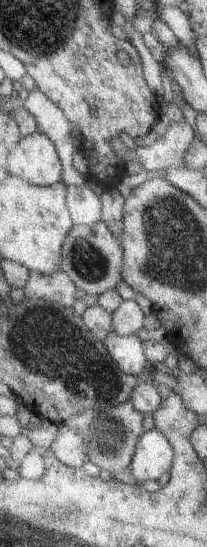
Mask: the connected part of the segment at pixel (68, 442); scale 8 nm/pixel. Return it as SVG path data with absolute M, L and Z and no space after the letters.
M63 425L50 447L57 459L68 466L82 468L90 461L90 447L82 433Z

